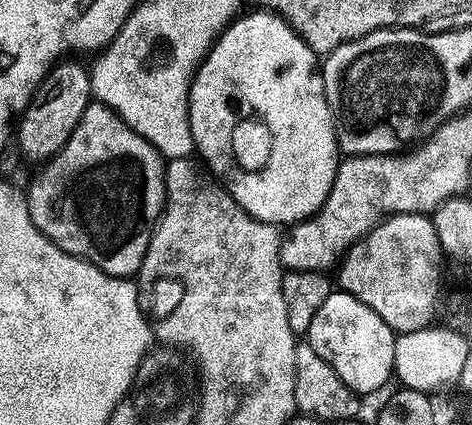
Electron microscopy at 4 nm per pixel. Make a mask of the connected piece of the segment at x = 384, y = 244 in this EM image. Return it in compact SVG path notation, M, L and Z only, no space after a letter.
M391 214L343 254L336 273L345 293L368 304L398 334L407 334L425 330L435 321L434 309L440 306L438 285L444 282L442 261L442 245L427 215Z

